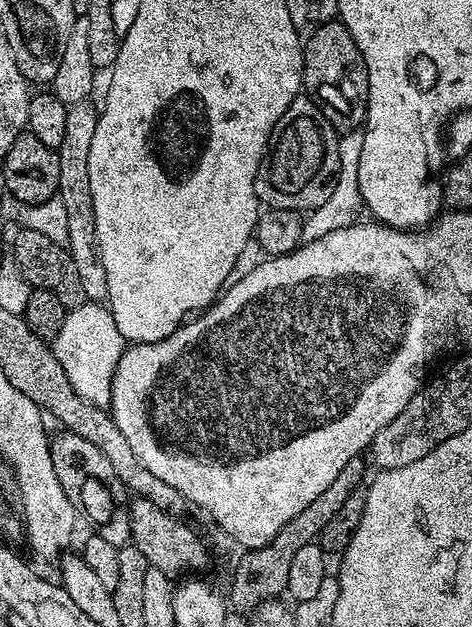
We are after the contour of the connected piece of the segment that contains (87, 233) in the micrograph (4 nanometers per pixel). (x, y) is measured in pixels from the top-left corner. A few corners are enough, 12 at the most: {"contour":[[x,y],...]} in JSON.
{"contour":[[68,106],[58,196],[66,246],[92,303],[108,296],[90,195],[90,142],[100,114]]}

